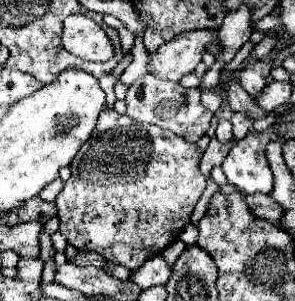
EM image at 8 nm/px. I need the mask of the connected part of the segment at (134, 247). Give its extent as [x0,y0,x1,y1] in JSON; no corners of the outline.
[59,109,207,269]

